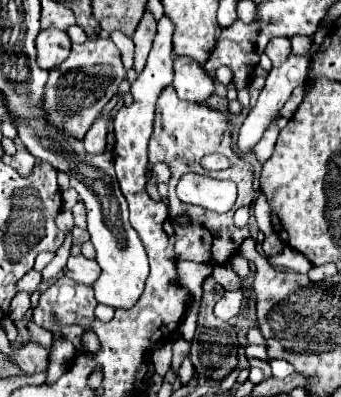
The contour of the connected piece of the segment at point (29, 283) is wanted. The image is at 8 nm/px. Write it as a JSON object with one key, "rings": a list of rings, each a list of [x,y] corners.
{"rings":[[[31,270],[29,274],[25,274],[21,280],[19,280],[19,290],[25,290],[25,292],[35,292],[37,290],[37,286],[39,286],[39,282],[41,282],[41,272],[37,272],[37,270]]]}

